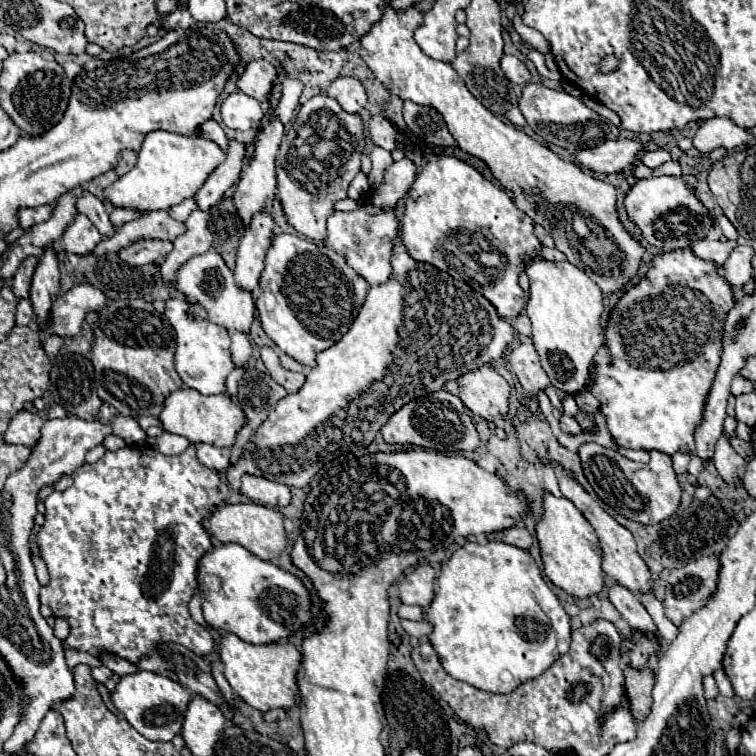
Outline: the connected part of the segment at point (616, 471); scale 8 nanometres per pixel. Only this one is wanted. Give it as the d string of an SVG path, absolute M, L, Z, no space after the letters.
M594 442L580 446L578 454L582 460L584 474L592 484L594 492L606 502L606 506L614 508L618 514L626 516L628 520L640 524L658 524L670 518L678 510L682 498L682 486L676 478L668 454L654 450L650 454L648 464L638 464L618 454L614 448L604 448Z

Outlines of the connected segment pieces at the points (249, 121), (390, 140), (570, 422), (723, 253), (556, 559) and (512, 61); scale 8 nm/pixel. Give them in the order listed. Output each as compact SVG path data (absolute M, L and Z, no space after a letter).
M244 92L230 94L222 102L220 112L224 124L234 130L254 130L264 120L262 104Z
M374 116L368 120L368 134L372 138L372 142L384 150L394 150L396 148L396 140L398 140L398 132L392 126L392 122L386 116Z
M566 414L560 418L560 428L562 428L562 432L566 432L566 434L580 434L580 432L582 432L580 424L578 424L574 418L566 416Z
M706 238L706 240L692 244L692 252L694 252L694 256L698 256L702 260L722 266L734 246L736 246L734 240L708 240Z
M550 492L544 494L544 518L538 528L538 542L544 560L544 574L554 586L562 588L574 598L590 598L604 588L602 550L598 536L584 514L566 498L556 498Z
M512 54L502 56L502 70L512 84L528 84L528 80L530 80L530 72L528 72L526 64Z

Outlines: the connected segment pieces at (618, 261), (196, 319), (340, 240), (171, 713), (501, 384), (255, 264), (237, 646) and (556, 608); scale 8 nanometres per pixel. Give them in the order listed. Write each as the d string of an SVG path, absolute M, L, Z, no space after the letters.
M386 8L384 18L362 38L362 60L390 94L436 108L444 116L458 146L488 164L516 206L536 224L542 224L556 238L556 248L566 254L568 262L586 272L604 294L622 290L636 276L646 248L622 224L616 208L616 188L584 174L574 162L562 160L548 146L488 112L468 92L464 80L460 80L450 64L426 56L414 42L414 30L422 22L424 18L416 8L404 12Z
M168 300L166 318L176 330L178 348L176 348L176 372L188 388L194 388L202 394L222 394L226 392L226 376L234 370L230 356L230 334L226 328L212 324L204 308L190 300Z
M360 202L358 210L352 212L332 212L328 216L326 246L342 254L348 266L354 268L360 276L364 276L368 284L382 284L392 274L390 256L396 238L398 238L398 218L394 210L386 210L370 202Z
M144 670L132 676L122 676L120 684L116 686L116 692L112 694L114 706L124 714L124 718L130 722L132 728L136 728L148 740L162 740L162 742L168 742L182 732L184 712L188 708L190 698L192 696L178 682L162 674Z
M482 366L476 372L460 376L458 386L460 386L458 398L476 416L494 422L508 414L510 386L492 366Z
M264 208L252 216L244 238L240 240L234 276L236 284L240 284L248 292L258 288L258 278L264 270L264 256L274 236L272 230L274 230L274 218L270 210Z
M226 634L220 642L220 658L224 664L224 676L234 692L252 708L268 712L272 708L290 708L298 696L296 674L302 662L302 654L294 644L278 642L266 646L254 646L240 640L236 634Z
M490 541L484 546L468 542L442 566L436 586L440 588L436 588L436 596L426 610L426 618L434 624L434 632L428 638L444 670L456 680L464 680L486 692L508 694L522 682L540 676L570 648L570 618L564 614L558 596L548 588L538 564L527 550L499 541Z

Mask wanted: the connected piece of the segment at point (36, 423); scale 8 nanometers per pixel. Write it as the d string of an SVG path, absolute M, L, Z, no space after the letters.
M18 412L16 418L10 420L8 430L4 434L4 440L8 444L22 444L32 448L40 440L40 428L44 424L44 418L32 412Z

